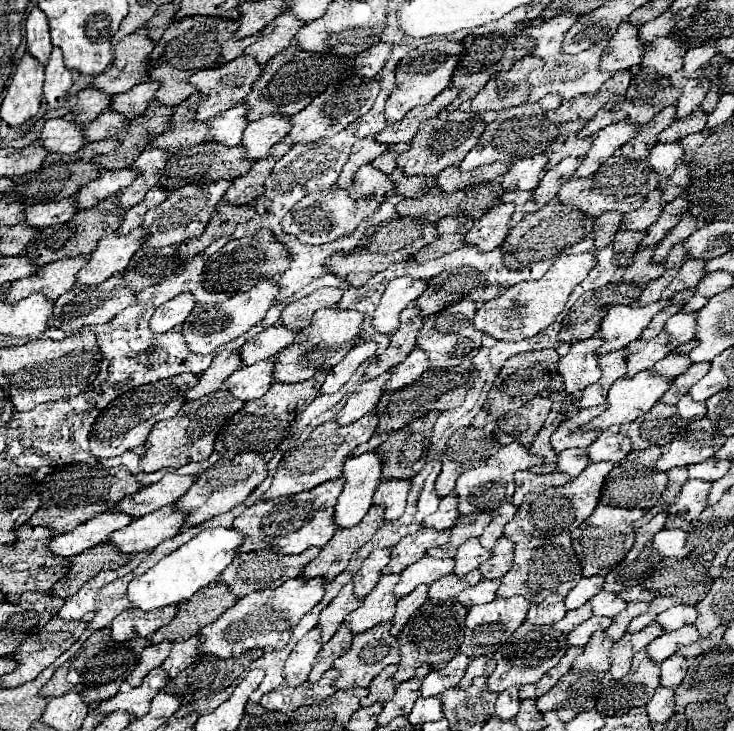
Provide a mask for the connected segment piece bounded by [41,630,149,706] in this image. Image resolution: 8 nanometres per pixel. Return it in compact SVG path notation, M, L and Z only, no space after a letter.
M97 630L83 642L83 646L73 658L69 658L63 666L55 670L55 676L41 688L41 696L53 698L53 696L77 692L89 706L107 700L119 692L121 682L125 680L125 676L133 672L135 664L139 662L139 654L145 646L149 646L147 638L135 638L131 642L113 642L109 640L109 632Z

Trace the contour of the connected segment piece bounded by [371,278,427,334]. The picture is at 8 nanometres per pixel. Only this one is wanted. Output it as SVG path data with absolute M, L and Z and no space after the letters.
M395 278L387 284L379 306L371 318L371 326L377 334L391 334L399 326L399 312L409 306L423 290L427 288L425 280L413 278Z

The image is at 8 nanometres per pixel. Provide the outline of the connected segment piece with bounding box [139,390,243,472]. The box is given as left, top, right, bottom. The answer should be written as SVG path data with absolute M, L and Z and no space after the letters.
M217 390L199 400L185 402L181 412L175 418L161 420L153 426L145 440L145 454L141 456L139 470L155 472L159 468L181 468L189 462L203 462L213 454L213 442L227 418L231 418L243 406L241 400L235 400L227 390Z

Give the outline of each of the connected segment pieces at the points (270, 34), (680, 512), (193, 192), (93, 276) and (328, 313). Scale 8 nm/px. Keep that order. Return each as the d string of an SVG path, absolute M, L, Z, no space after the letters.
M287 12L277 16L277 20L273 20L273 24L267 24L261 30L261 38L257 42L253 42L249 48L245 48L245 56L257 56L257 60L261 60L261 64L265 64L271 56L275 56L277 52L285 50L291 44L291 38L297 34L297 30L303 26L301 20L297 20L295 16L289 16Z
M687 480L679 494L675 496L675 500L669 504L667 508L667 520L665 520L665 528L683 528L687 526L693 518L697 518L701 514L701 510L705 508L705 498L709 492L711 484L703 482L703 480Z
M217 180L211 182L207 186L197 186L197 184L189 184L189 188L177 188L177 192L169 192L169 198L163 200L157 208L151 208L145 214L143 220L143 228L149 228L149 240L145 240L145 248L163 248L163 246L173 246L179 244L187 238L195 238L199 236L215 206L221 202L221 196L225 194L225 190L231 186L231 180Z
M135 228L127 236L107 236L101 238L97 248L91 252L85 268L77 274L77 286L93 286L105 282L109 276L121 274L131 256L139 250L141 242L145 240L145 230Z
M321 308L313 314L313 320L309 326L301 328L297 332L297 340L289 344L289 348L283 348L273 360L273 378L275 382L303 382L309 380L317 370L329 370L333 364L341 362L343 356L359 344L359 330L361 330L363 314L357 310L337 310L337 308Z

